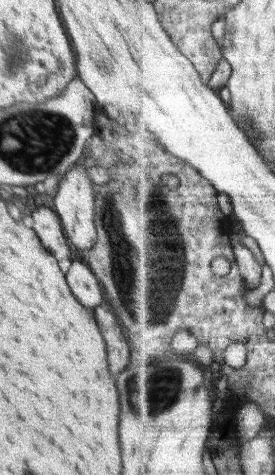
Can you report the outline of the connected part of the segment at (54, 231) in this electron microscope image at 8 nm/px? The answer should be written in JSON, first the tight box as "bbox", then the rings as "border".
{"bbox":[32,207,73,261],"border":[[[47,207],[37,208],[32,212],[33,227],[42,245],[59,261],[71,258],[73,250],[65,236],[59,215]]]}

